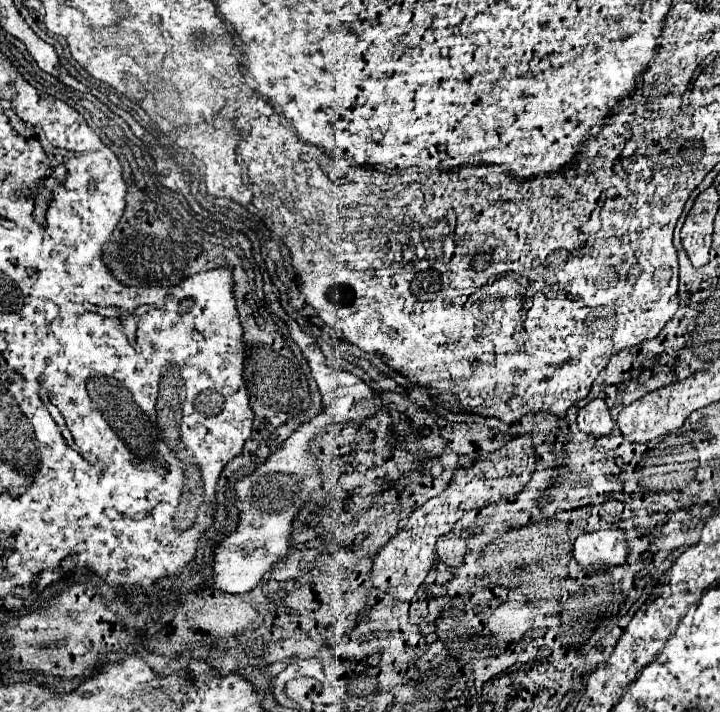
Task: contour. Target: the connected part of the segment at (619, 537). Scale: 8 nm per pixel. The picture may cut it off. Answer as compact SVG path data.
M621 529L585 533L575 539L573 553L579 565L619 565L627 557L627 545Z

